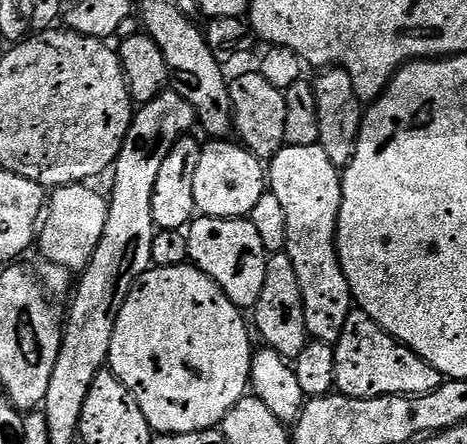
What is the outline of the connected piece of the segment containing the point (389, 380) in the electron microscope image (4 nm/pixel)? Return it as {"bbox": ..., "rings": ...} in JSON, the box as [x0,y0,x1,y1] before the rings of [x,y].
{"bbox":[333,313,445,399],"rings":[[[362,313],[349,316],[345,321],[345,329],[341,329],[341,337],[333,346],[337,357],[335,391],[349,396],[350,399],[380,399],[386,395],[418,397],[433,393],[445,382],[445,376],[432,363],[427,363],[417,352],[396,341],[388,331],[381,329],[369,316]]]}

